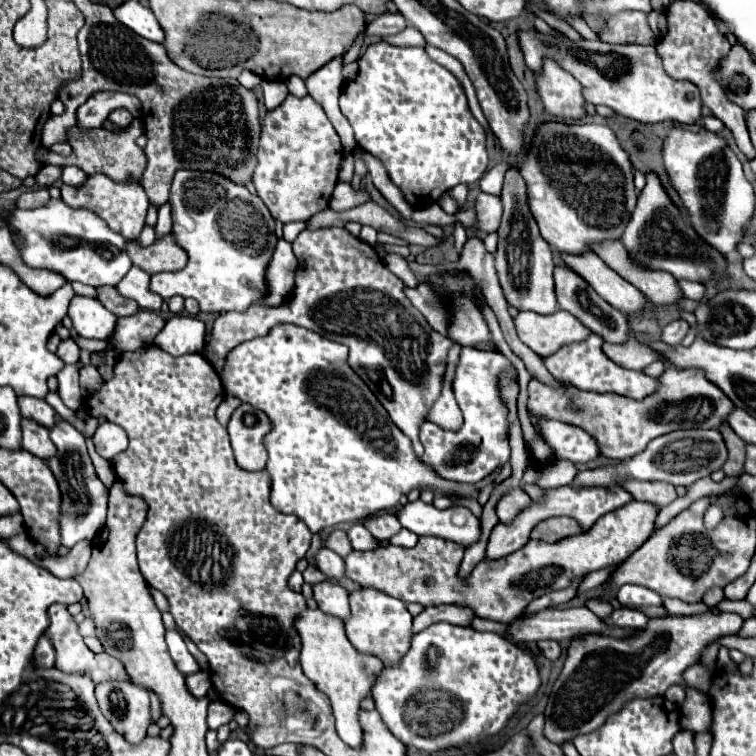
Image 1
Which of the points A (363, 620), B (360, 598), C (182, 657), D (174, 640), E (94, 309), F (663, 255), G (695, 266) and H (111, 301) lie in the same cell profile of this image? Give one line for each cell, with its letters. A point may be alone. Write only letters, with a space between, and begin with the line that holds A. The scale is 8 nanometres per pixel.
A B
C D
E
F G
H

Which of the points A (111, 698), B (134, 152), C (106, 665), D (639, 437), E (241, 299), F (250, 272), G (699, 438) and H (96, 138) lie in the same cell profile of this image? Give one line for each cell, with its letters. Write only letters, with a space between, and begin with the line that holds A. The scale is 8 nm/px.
A
B H
C
D
E F
G

